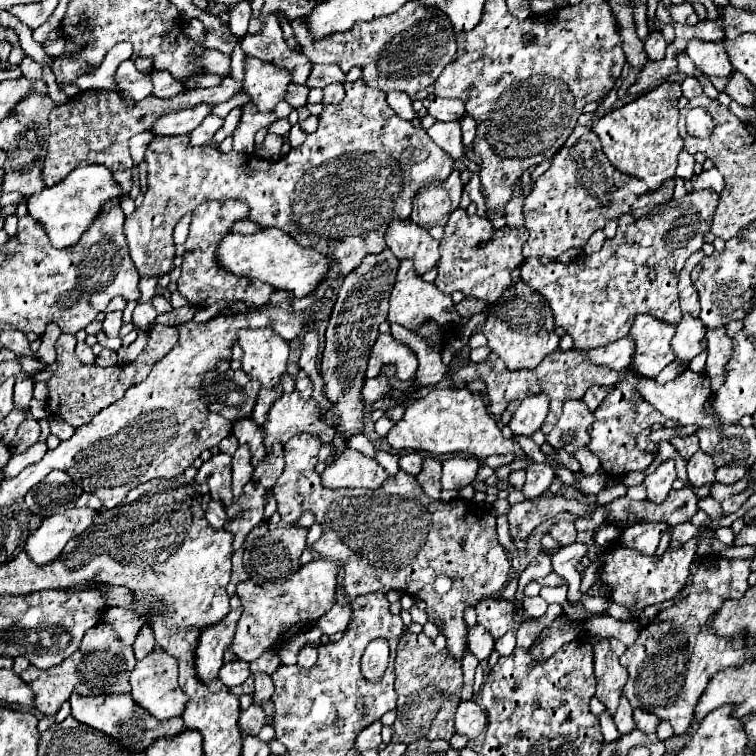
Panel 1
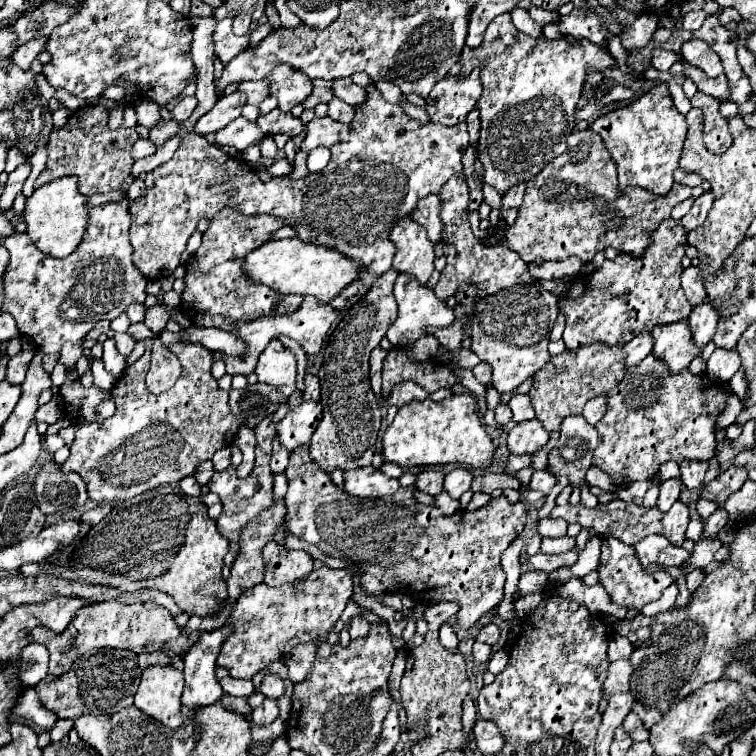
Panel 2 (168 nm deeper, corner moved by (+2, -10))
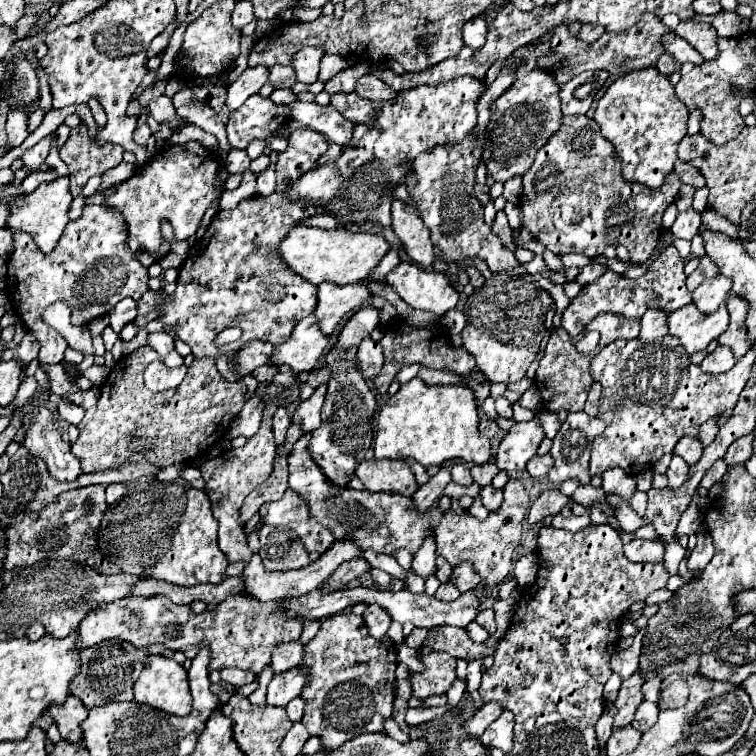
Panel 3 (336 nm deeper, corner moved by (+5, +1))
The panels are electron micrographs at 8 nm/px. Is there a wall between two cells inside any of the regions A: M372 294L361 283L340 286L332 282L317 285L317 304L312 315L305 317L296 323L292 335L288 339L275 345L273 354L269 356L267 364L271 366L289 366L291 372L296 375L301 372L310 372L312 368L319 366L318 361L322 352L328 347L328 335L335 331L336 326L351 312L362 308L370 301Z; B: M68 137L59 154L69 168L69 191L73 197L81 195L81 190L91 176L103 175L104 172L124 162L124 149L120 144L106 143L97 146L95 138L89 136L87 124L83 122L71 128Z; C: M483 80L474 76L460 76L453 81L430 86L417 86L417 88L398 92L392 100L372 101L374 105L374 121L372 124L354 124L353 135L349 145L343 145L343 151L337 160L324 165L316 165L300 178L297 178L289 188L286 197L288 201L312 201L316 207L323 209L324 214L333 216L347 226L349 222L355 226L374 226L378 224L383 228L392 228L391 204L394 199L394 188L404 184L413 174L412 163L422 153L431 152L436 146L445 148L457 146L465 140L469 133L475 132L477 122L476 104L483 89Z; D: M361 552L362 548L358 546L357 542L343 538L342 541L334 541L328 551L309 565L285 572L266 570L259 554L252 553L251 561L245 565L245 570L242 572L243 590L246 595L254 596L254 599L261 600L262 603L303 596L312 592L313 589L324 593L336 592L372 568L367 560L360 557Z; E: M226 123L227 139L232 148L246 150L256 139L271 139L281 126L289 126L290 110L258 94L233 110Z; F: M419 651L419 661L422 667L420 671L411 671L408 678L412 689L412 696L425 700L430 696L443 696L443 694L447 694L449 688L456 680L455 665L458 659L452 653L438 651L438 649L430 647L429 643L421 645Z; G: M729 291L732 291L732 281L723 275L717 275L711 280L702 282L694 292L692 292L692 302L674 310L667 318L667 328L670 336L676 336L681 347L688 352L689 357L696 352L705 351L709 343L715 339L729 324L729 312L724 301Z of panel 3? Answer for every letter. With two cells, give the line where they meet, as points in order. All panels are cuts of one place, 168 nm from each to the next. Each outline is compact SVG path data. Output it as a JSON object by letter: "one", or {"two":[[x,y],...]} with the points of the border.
{"A":{"two":[[312,314],[319,329],[327,335]]},"B":"one","C":"one","D":{"two":[[359,557],[343,562],[318,588]]},"E":"one","F":"one","G":{"two":[[692,301],[705,314],[715,310],[723,303]]}}

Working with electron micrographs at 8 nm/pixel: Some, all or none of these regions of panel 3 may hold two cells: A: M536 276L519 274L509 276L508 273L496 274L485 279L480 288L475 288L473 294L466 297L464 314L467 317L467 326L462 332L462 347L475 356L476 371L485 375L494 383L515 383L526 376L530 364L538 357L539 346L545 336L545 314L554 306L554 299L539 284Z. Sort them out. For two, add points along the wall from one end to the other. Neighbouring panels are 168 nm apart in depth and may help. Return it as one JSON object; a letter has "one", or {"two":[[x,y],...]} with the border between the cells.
{"A":"one"}

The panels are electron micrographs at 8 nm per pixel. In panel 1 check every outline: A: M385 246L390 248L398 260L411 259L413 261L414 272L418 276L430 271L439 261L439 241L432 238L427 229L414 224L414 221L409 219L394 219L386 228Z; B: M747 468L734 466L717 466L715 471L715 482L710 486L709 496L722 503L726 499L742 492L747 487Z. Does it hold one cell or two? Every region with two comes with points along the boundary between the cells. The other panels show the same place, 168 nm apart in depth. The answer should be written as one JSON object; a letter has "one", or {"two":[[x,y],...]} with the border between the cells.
{"A":"one","B":{"two":[[746,476],[744,475],[734,484],[715,482]]}}

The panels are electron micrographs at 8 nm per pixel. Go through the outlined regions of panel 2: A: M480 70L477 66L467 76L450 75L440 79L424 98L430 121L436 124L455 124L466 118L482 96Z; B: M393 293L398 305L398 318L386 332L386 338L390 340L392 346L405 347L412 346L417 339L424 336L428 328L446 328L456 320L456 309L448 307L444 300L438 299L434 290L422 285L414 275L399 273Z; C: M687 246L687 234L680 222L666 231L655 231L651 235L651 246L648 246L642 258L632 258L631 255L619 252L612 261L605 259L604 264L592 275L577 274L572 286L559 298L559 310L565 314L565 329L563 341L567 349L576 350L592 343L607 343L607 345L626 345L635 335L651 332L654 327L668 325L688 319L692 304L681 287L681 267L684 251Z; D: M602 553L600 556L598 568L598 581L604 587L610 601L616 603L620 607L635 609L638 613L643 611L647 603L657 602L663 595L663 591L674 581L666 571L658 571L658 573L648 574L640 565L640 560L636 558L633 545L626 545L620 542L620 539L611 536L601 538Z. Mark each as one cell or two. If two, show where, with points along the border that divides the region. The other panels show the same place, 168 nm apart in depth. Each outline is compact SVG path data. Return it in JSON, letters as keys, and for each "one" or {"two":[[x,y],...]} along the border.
{"A":"one","B":"one","C":"one","D":"one"}

